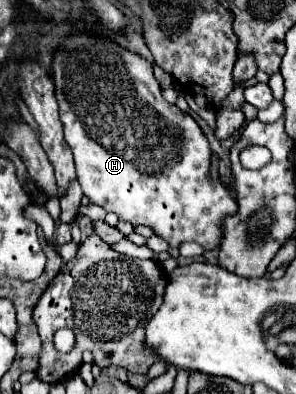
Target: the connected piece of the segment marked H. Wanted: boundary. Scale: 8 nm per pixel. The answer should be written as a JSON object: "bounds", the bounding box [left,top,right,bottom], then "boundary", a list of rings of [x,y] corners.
{"bounds":[53,33,238,250],"boundary":[[[83,33],[65,39],[63,47],[55,53],[53,79],[65,141],[75,155],[77,181],[91,203],[117,213],[121,221],[131,225],[151,227],[155,235],[167,239],[171,247],[183,241],[195,241],[205,250],[219,247],[221,221],[235,214],[238,205],[223,183],[209,181],[209,141],[191,115],[185,115],[177,105],[163,99],[153,75],[153,65],[107,39]]]}

